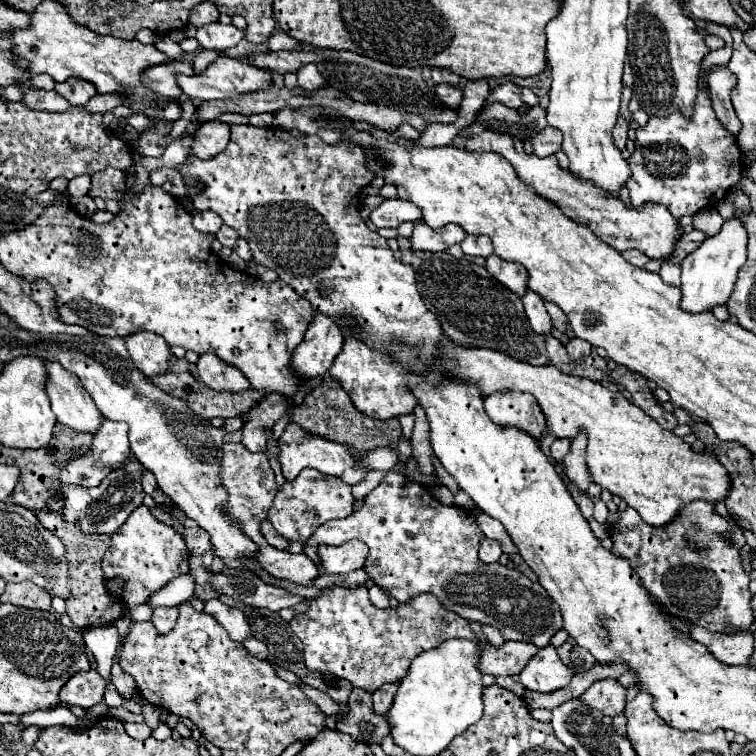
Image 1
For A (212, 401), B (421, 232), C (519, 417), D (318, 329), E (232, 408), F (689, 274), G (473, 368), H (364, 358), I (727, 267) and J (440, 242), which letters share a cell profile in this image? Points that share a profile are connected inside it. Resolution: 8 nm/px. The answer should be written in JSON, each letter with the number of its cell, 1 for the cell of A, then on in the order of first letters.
{"A":1,"B":2,"C":3,"D":4,"E":1,"F":5,"G":6,"H":7,"I":5,"J":2}

